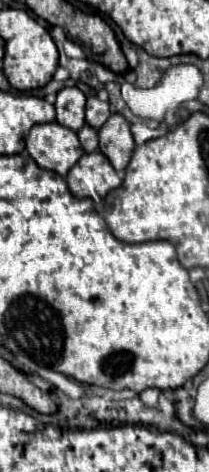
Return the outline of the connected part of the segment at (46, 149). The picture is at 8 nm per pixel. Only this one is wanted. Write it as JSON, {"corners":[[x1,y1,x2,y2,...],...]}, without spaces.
{"corners":[[55,121,33,125,25,145,39,167,55,171,61,177,67,177,69,169,83,155,77,133]]}

